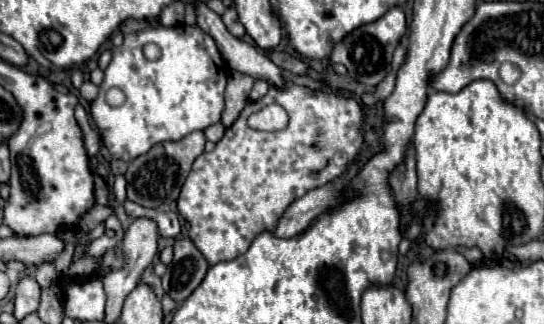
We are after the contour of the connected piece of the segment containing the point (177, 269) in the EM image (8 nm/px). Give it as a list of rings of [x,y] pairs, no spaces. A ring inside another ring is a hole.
[[[189,237],[175,239],[173,249],[175,249],[175,257],[167,265],[167,271],[161,279],[163,279],[165,293],[173,301],[183,303],[203,281],[209,269],[209,263],[205,261],[201,251],[193,245]]]

